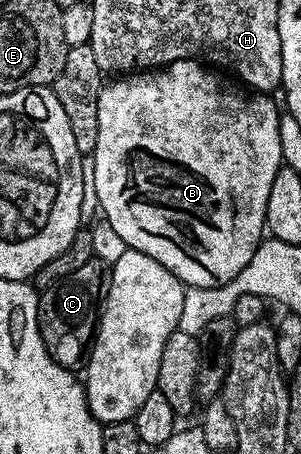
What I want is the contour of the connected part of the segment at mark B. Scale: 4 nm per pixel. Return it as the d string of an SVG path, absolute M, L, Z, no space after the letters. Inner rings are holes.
M179 59L159 69L140 69L135 73L116 77L113 83L105 82L98 97L98 141L96 150L91 152L94 159L92 166L92 184L97 189L97 201L103 218L108 219L122 237L125 248L146 253L146 257L154 257L158 265L166 265L174 277L178 277L185 288L189 287L221 287L226 281L234 281L246 265L250 265L250 257L254 257L266 235L264 218L266 217L266 201L270 197L270 185L274 185L274 177L283 164L282 137L279 136L279 125L282 116L276 108L273 96L268 93L245 93L235 91L223 74L209 69L199 59Z

